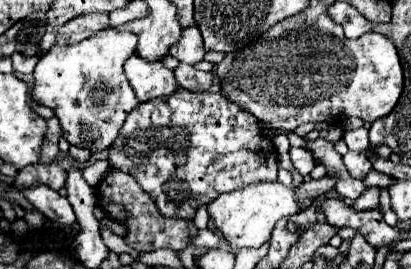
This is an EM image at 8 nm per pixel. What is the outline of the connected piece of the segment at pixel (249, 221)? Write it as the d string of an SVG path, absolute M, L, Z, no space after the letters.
M262 182L262 184L248 184L246 188L238 188L238 192L224 192L216 200L208 204L210 218L214 220L216 228L234 248L260 248L270 240L270 234L280 218L290 218L300 212L296 188L288 188L280 182Z

